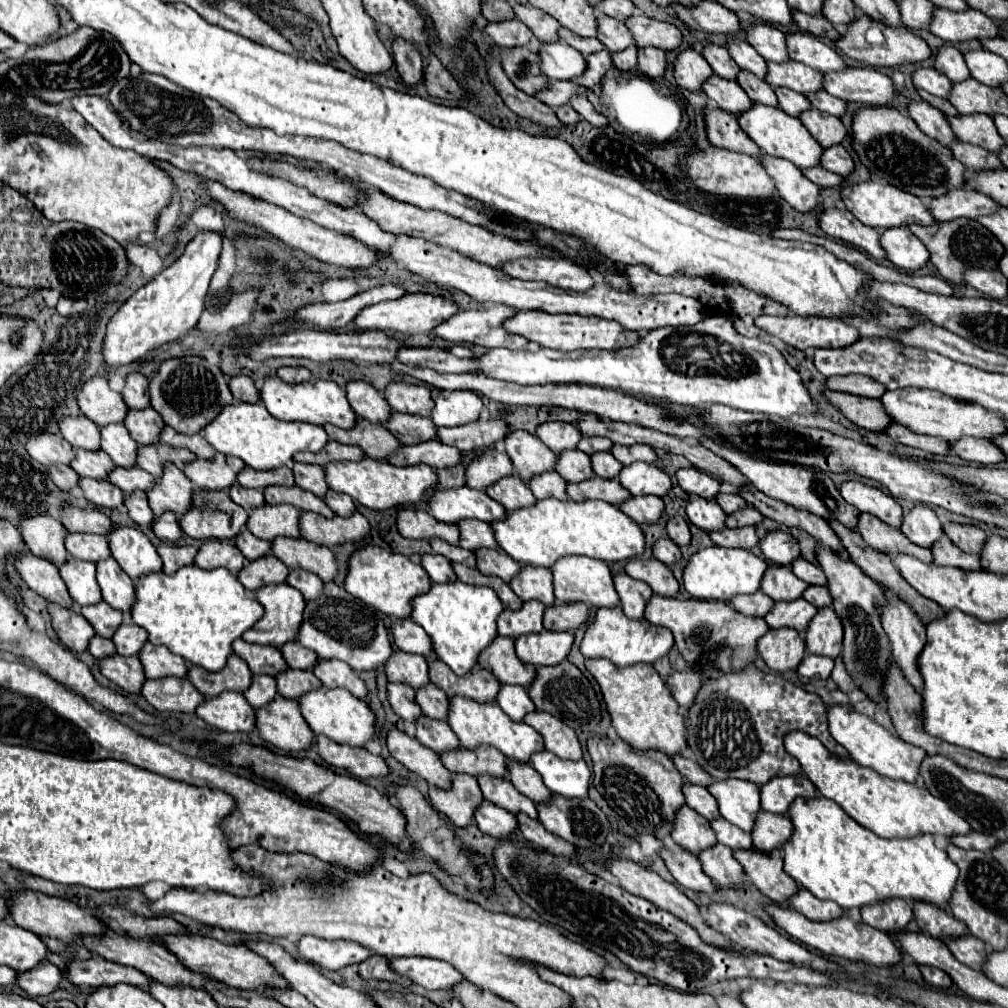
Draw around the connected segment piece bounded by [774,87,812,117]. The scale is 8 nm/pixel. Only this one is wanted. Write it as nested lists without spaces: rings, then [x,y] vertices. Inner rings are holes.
[[[776,87],[774,91],[776,91],[776,95],[778,95],[780,109],[782,109],[782,111],[786,111],[788,115],[800,117],[800,113],[804,113],[804,111],[812,109],[810,101],[808,101],[804,95],[800,95],[800,93],[794,93],[794,91],[786,89],[786,87]]]

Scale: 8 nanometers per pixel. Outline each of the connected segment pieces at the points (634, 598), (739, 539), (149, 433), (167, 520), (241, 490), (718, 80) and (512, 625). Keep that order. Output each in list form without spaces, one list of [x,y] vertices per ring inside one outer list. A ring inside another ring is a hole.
[[[616,575],[614,585],[620,595],[622,611],[626,613],[626,617],[644,619],[644,605],[646,605],[646,601],[650,601],[652,589],[646,583],[636,581],[628,575]]]
[[[740,527],[740,529],[722,529],[716,533],[710,533],[710,539],[720,547],[738,547],[738,549],[752,549],[758,547],[758,533],[754,527]]]
[[[152,407],[142,411],[130,409],[124,425],[138,445],[152,445],[154,441],[160,441],[160,433],[166,427],[162,417]]]
[[[164,513],[162,517],[156,517],[152,523],[152,529],[154,529],[156,537],[166,543],[168,541],[178,543],[182,537],[182,527],[178,525],[178,519],[174,517],[174,513]]]
[[[238,483],[230,487],[230,497],[232,497],[234,503],[238,503],[240,507],[244,507],[246,511],[250,511],[254,507],[266,505],[262,491],[258,491],[258,489],[246,489],[246,487],[238,485]]]
[[[712,75],[702,89],[722,111],[728,111],[736,117],[740,117],[744,109],[750,109],[754,105],[754,101],[750,101],[746,91],[742,91],[736,81],[726,81],[718,75]]]
[[[528,601],[520,611],[502,611],[498,617],[498,635],[502,637],[520,637],[528,633],[542,633],[542,615],[546,607],[538,601]]]

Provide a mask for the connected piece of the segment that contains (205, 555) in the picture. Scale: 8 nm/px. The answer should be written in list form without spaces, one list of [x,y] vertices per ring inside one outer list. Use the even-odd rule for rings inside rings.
[[[206,541],[200,551],[198,557],[194,559],[194,565],[198,565],[200,569],[218,569],[224,567],[230,573],[238,575],[244,567],[244,557],[240,553],[240,549],[228,541]]]

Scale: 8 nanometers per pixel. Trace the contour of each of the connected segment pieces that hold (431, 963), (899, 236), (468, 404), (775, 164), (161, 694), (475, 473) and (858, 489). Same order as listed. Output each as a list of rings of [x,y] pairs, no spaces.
[[[396,957],[388,959],[390,969],[402,973],[412,983],[422,985],[424,989],[450,989],[460,983],[464,977],[450,963],[428,957]]]
[[[908,227],[886,229],[880,233],[880,243],[886,249],[886,259],[906,271],[922,269],[930,261],[930,251]]]
[[[438,391],[434,401],[436,405],[432,409],[432,421],[436,427],[458,427],[458,425],[474,423],[480,419],[480,411],[484,407],[482,399],[474,391]]]
[[[762,155],[762,165],[768,175],[774,177],[778,195],[788,201],[796,211],[810,213],[820,205],[820,187],[810,183],[796,165],[770,155]]]
[[[164,677],[148,679],[142,689],[144,699],[160,713],[196,713],[204,697],[188,679]]]
[[[486,449],[466,469],[466,485],[478,491],[486,491],[498,479],[512,475],[512,461],[504,451]]]
[[[846,481],[846,483],[842,483],[840,493],[846,499],[846,503],[854,505],[858,511],[872,513],[880,521],[884,521],[886,525],[900,529],[904,511],[902,511],[902,507],[898,505],[898,501],[894,497],[882,493],[876,487],[858,483],[858,481]]]

